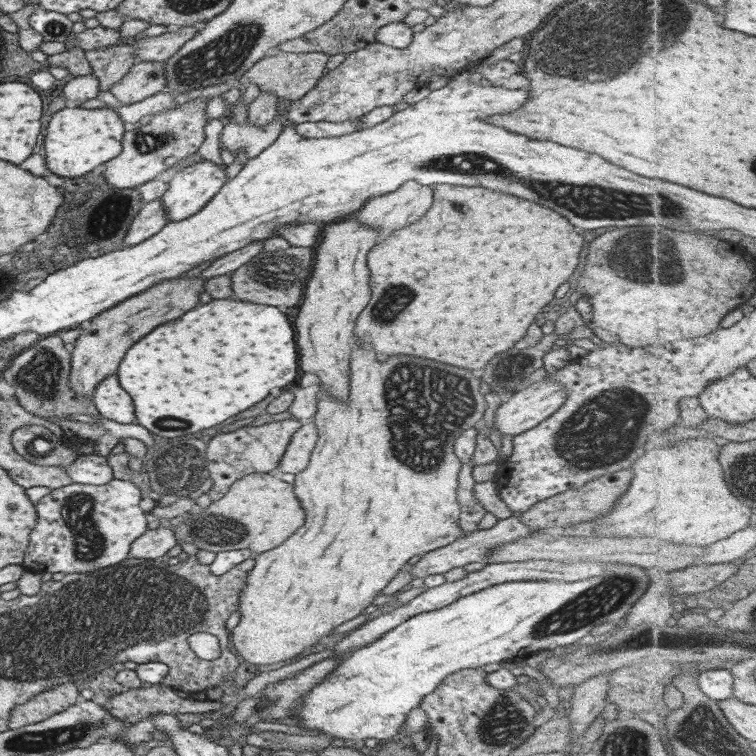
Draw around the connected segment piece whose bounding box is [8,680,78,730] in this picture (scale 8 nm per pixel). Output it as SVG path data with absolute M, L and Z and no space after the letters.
M73 681L55 685L49 690L39 692L27 703L11 710L8 718L8 728L19 729L21 726L41 722L49 716L63 712L77 700L77 688Z

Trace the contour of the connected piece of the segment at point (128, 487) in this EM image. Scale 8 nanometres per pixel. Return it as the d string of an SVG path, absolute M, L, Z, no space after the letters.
M114 479L109 480L104 486L91 484L70 483L66 486L51 489L34 504L37 521L29 533L29 543L25 551L21 566L32 573L45 572L63 573L91 573L128 560L131 542L146 531L148 515L139 509L141 500L140 491L129 481Z

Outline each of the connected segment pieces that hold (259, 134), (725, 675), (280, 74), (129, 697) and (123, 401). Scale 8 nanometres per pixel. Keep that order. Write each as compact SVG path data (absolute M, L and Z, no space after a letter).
M281 117L271 118L271 122L265 126L251 126L249 122L229 122L222 126L218 136L218 148L225 148L229 152L240 149L245 152L247 159L253 158L279 136L283 124Z
M729 666L703 669L698 682L700 690L716 701L733 698L733 683L735 678Z
M277 51L255 62L233 84L241 88L247 83L252 83L260 92L269 92L279 100L295 101L320 80L326 71L325 62L328 58L329 54L321 52Z
M165 683L150 685L149 687L139 687L136 689L125 689L122 693L113 695L109 698L105 704L101 705L105 711L109 711L111 716L117 717L120 721L133 726L134 723L147 718L149 714L173 714L178 715L179 713L195 713L203 714L213 711L221 711L224 705L217 701L191 701L184 699L184 694L176 692L171 687L168 687Z
M109 374L103 378L93 390L91 400L98 414L119 424L134 423L133 404L131 398L121 386L117 384L118 380L115 374Z

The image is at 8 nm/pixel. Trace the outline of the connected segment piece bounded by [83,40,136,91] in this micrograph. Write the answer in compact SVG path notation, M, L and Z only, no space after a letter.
M132 40L101 49L84 50L83 57L91 65L91 72L98 81L98 90L110 90L123 78L128 68L136 62Z

